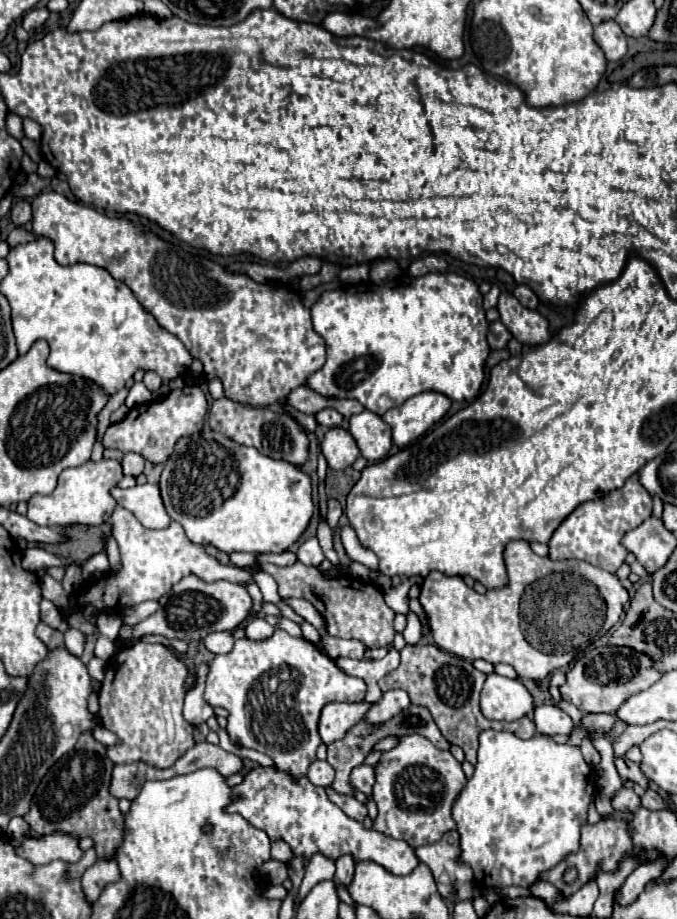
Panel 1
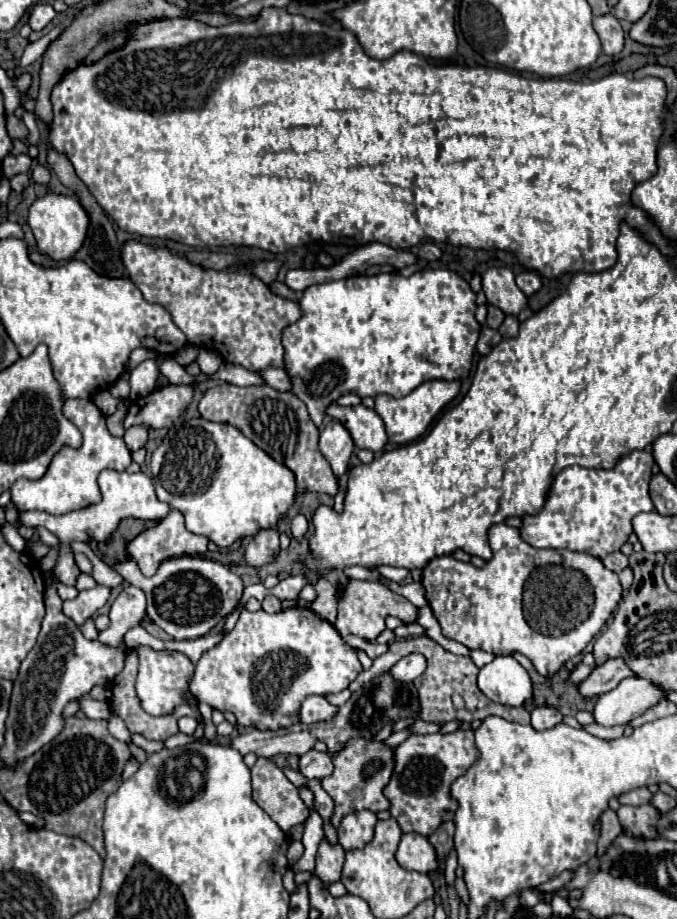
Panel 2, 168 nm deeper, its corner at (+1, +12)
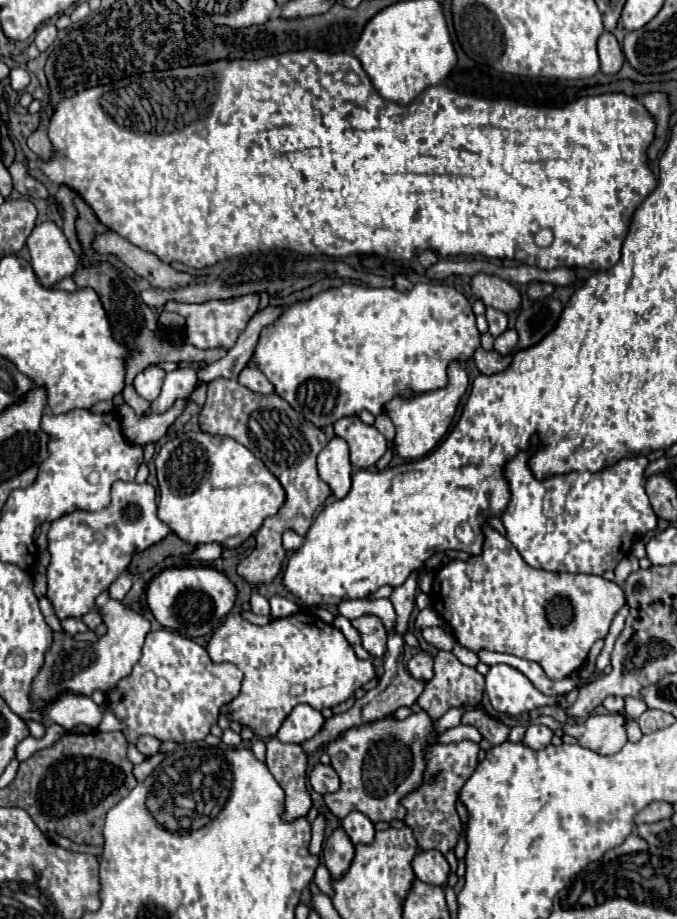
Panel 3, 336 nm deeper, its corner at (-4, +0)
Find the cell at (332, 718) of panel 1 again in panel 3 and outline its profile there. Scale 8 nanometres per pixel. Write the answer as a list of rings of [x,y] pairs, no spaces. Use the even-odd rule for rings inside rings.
[[[297,705],[291,715],[283,721],[281,729],[277,731],[277,739],[281,743],[303,743],[313,739],[317,731],[321,731],[325,719],[323,715],[309,707],[309,705]]]

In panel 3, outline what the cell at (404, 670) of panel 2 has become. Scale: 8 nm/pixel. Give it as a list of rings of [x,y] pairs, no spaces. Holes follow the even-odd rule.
[[[421,651],[417,653],[411,661],[409,661],[409,673],[415,679],[425,679],[429,681],[433,677],[433,655],[429,651]]]

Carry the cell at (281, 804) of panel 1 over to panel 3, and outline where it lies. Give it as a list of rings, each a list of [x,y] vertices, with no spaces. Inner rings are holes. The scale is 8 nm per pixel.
[[[419,851],[413,859],[415,875],[431,885],[445,885],[449,877],[449,863],[439,851]]]

